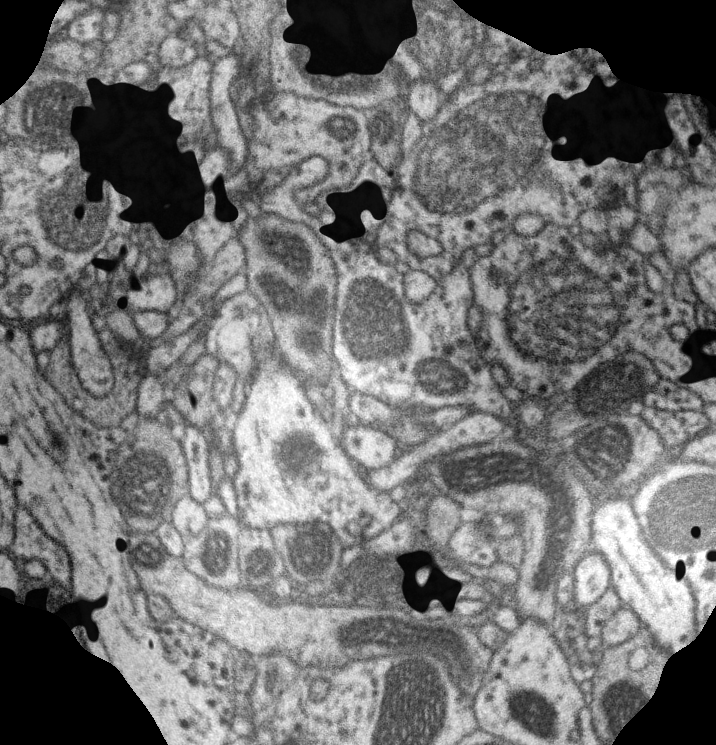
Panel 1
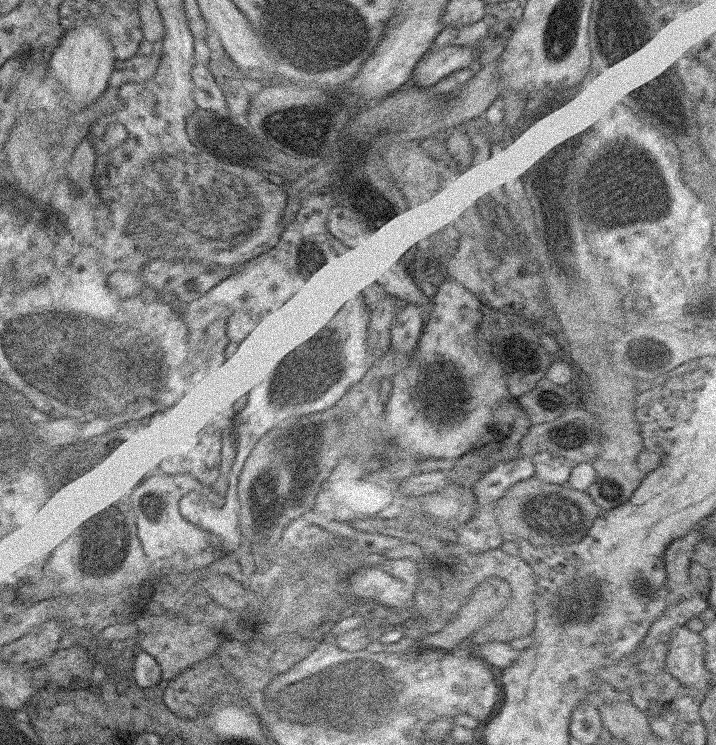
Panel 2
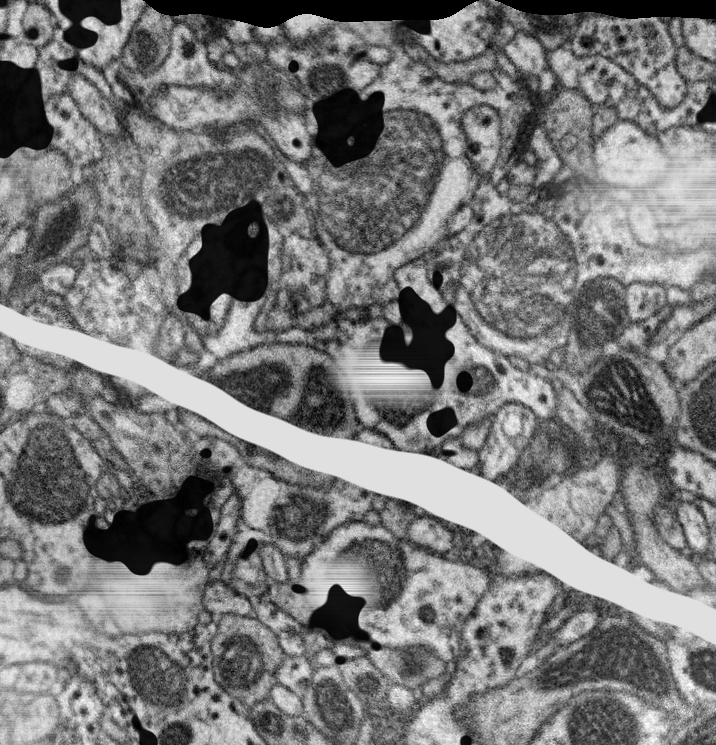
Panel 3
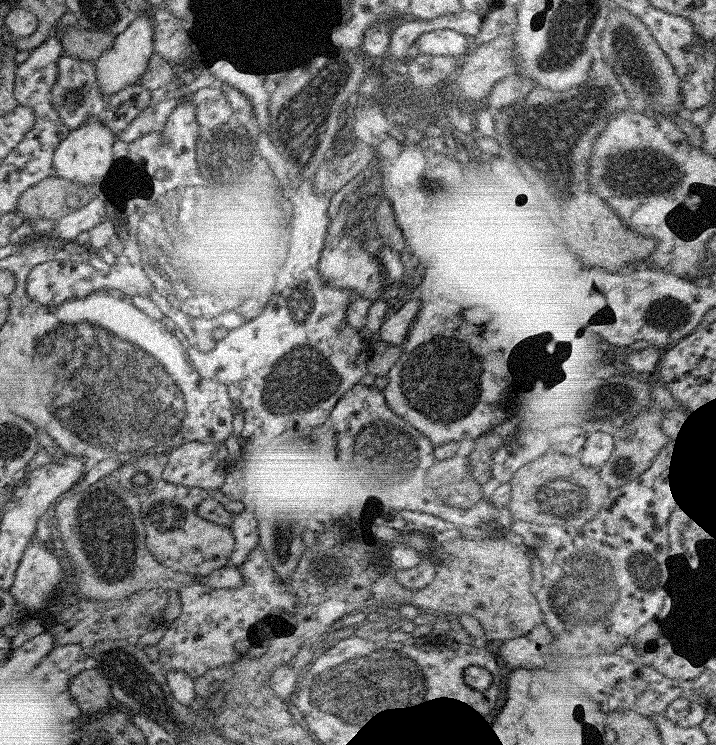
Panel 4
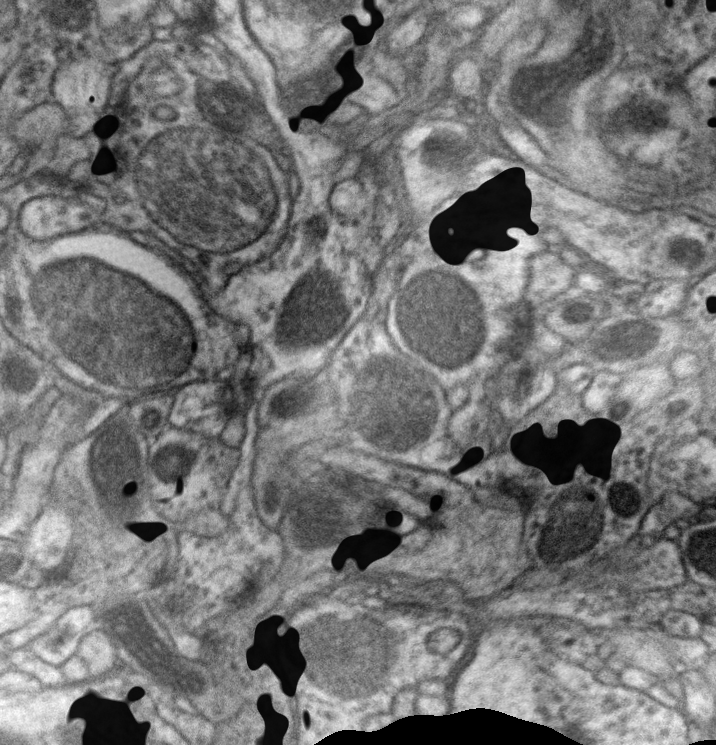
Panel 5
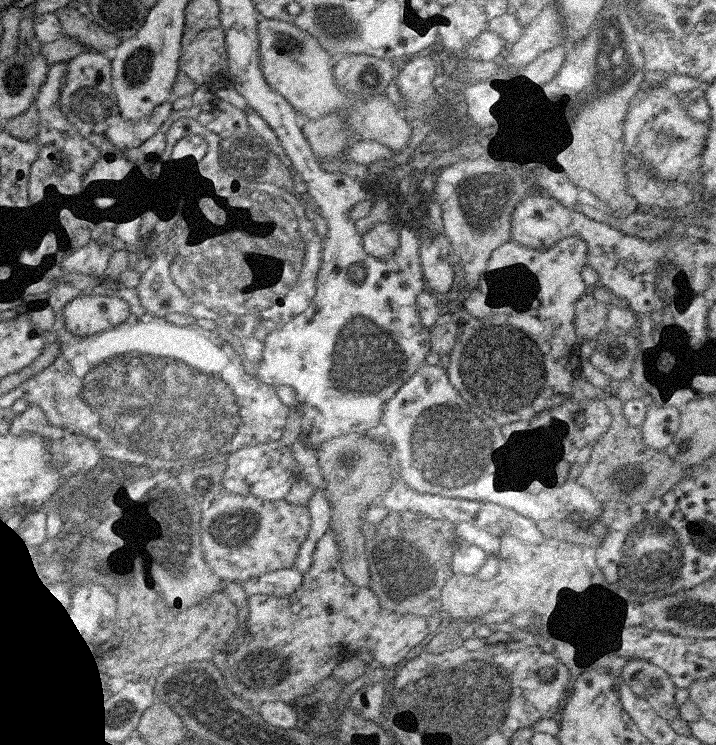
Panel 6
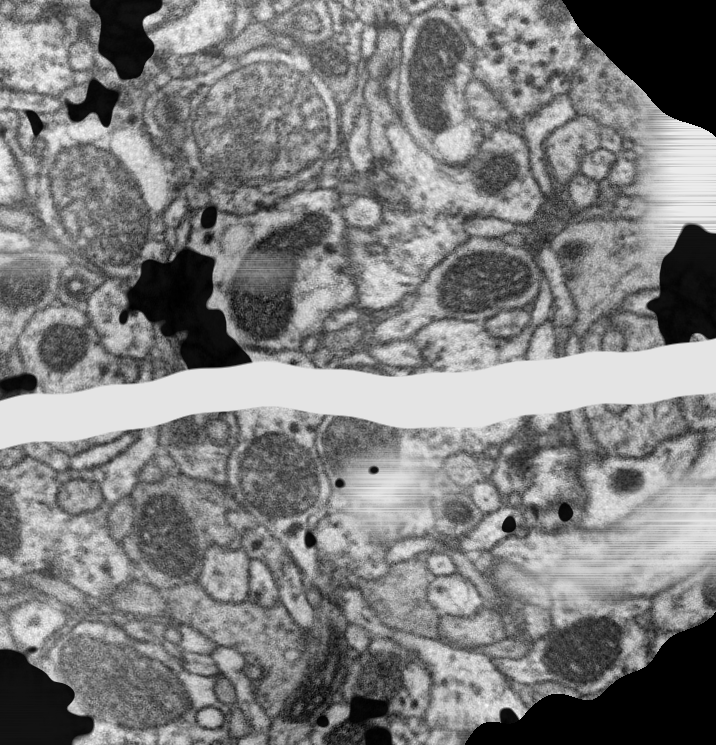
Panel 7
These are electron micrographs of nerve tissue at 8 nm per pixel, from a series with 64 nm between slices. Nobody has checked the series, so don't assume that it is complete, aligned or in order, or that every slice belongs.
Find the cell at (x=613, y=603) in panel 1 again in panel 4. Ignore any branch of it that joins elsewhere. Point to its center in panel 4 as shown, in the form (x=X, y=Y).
(x=466, y=22)

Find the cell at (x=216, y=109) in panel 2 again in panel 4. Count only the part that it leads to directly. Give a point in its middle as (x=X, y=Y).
(x=212, y=110)

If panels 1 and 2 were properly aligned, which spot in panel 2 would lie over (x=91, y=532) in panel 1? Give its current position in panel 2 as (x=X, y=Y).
(x=630, y=541)

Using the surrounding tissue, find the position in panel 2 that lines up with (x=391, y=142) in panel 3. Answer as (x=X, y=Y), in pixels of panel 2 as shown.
(x=39, y=356)

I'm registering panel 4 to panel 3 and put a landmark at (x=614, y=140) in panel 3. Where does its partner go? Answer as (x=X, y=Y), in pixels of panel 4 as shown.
(x=73, y=161)

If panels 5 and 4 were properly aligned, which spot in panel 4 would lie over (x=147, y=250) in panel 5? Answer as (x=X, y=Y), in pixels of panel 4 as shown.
(x=144, y=315)

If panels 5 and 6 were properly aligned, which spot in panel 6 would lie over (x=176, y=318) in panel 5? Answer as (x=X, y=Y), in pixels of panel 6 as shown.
(x=219, y=389)

